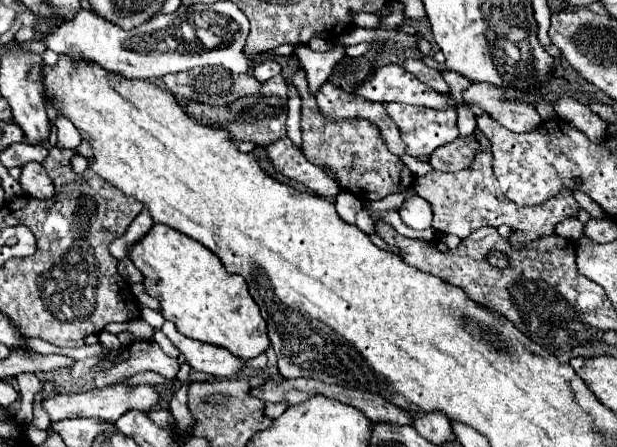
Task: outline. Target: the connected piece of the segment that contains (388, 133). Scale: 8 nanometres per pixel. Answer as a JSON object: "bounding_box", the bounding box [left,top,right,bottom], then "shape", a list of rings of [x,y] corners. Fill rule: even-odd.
{"bounding_box":[316,83,404,155],"shape":[[[324,83],[316,95],[316,105],[328,123],[344,121],[344,119],[368,119],[368,121],[376,123],[388,149],[394,155],[404,153],[404,143],[400,139],[400,131],[398,131],[398,127],[394,127],[392,119],[386,115],[384,107],[380,103],[358,99],[358,97],[334,87],[332,83]]]}

